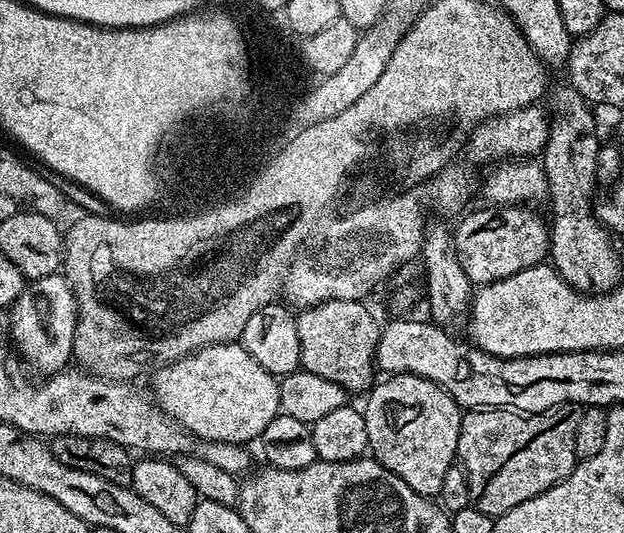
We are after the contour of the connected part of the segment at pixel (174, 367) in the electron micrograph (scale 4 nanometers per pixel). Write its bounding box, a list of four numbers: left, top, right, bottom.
[152,343,280,445]

